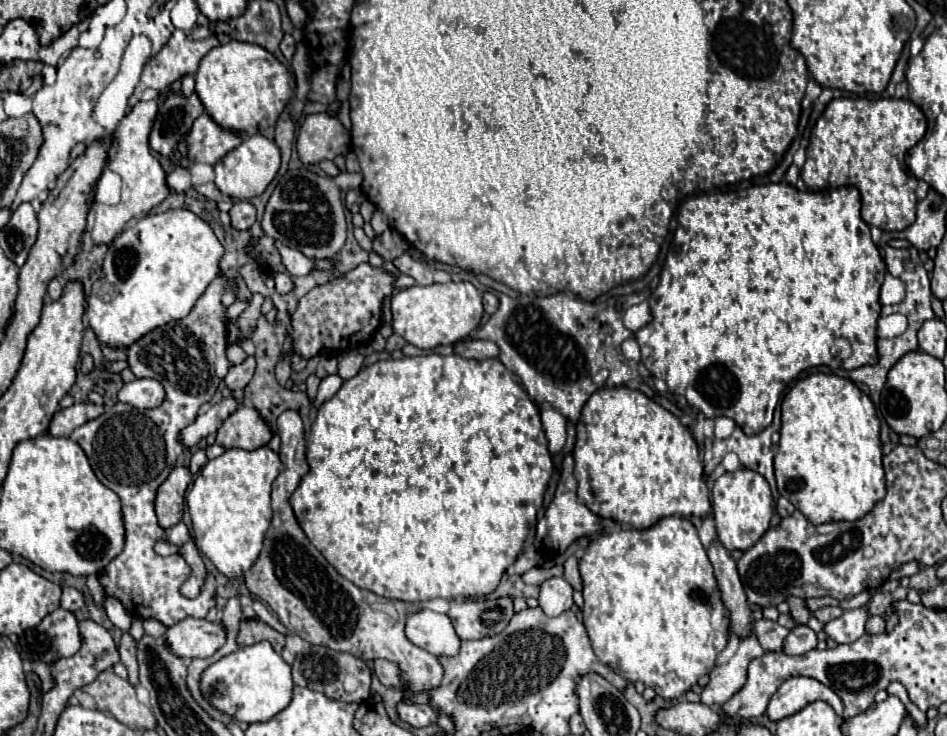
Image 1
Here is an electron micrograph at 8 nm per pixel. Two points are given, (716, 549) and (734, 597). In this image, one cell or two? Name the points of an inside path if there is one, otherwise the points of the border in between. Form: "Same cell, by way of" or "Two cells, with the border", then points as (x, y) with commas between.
Same cell, by way of (714, 558), (732, 596)

